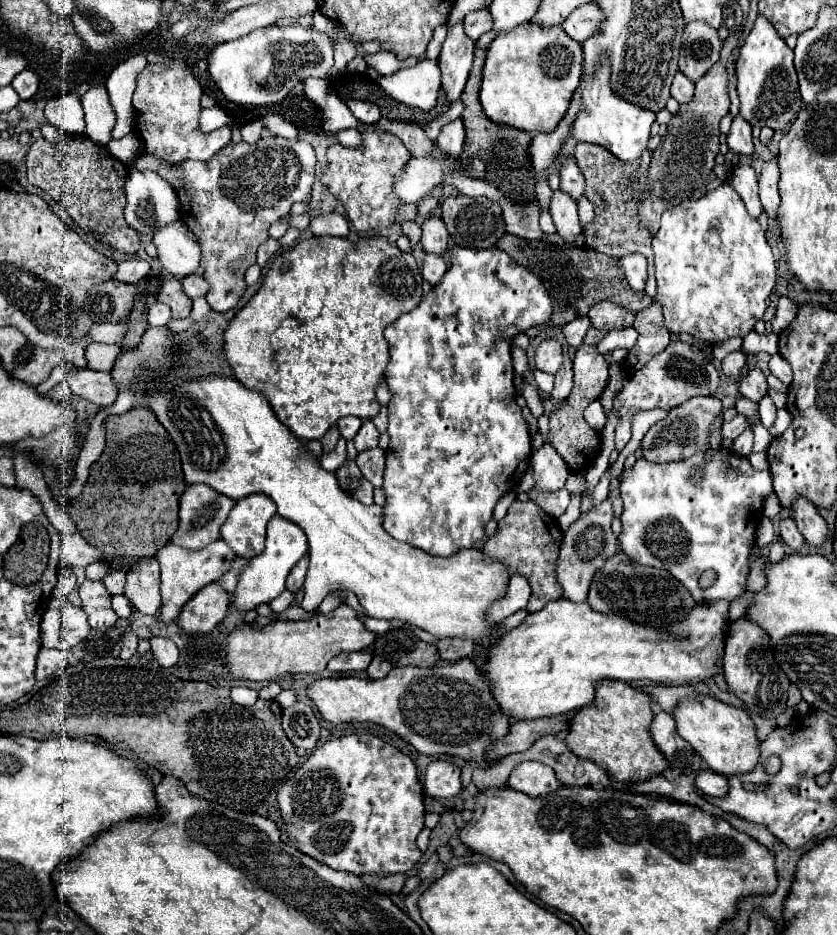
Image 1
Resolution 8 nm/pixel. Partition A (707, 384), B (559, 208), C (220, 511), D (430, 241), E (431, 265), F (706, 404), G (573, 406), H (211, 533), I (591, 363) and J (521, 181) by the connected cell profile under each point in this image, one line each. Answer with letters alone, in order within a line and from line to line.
A
B
C H
D
E
F
G I
J

